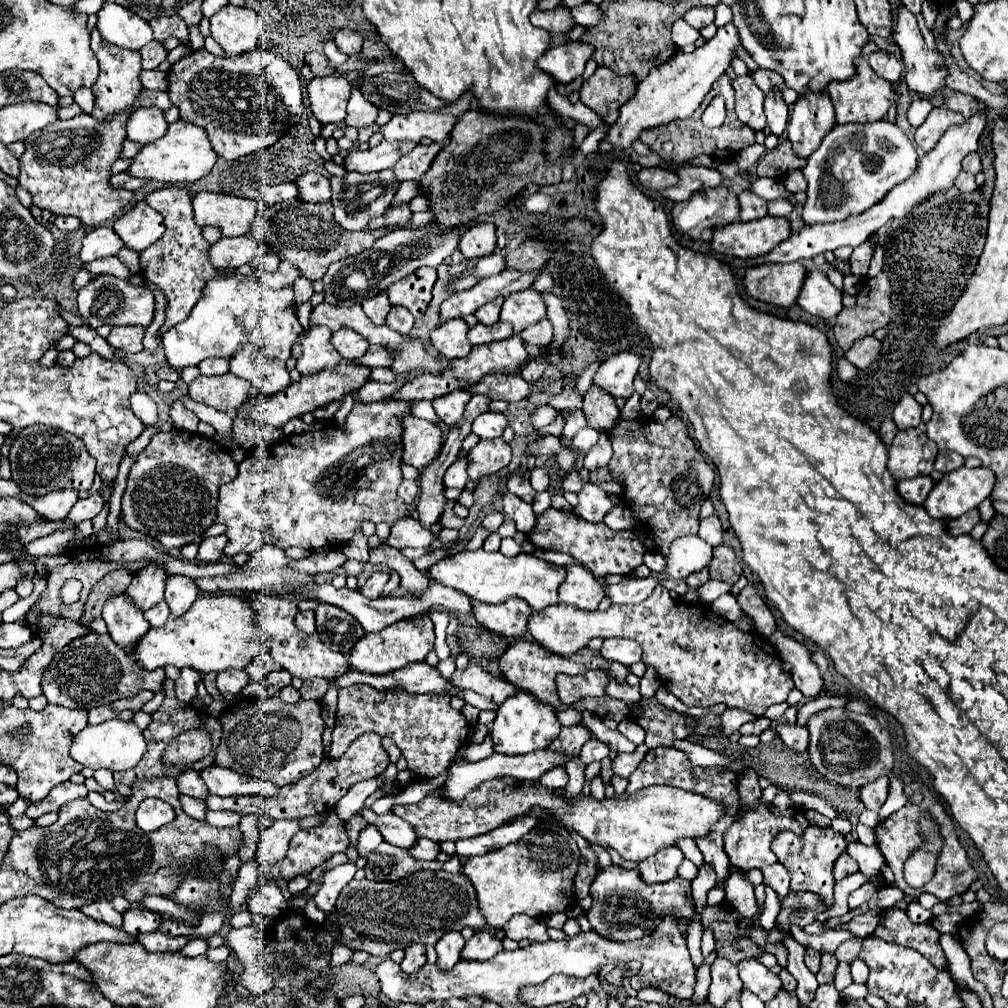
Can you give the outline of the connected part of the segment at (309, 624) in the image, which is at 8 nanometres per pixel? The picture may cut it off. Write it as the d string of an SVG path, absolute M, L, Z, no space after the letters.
M313 610L299 612L295 618L295 626L305 634L315 634L315 612Z

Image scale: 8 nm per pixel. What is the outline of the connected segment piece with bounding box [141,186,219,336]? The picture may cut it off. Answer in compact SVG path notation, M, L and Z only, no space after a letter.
M179 186L161 188L147 196L147 204L163 216L165 226L167 226L163 238L157 240L157 244L151 244L149 248L145 248L141 252L143 276L149 282L157 284L167 296L167 318L165 318L165 324L161 326L161 330L157 332L159 336L163 336L163 332L167 332L167 328L183 322L189 316L191 308L197 304L205 282L211 280L213 276L219 276L219 272L209 262L211 244L203 238L201 226L197 226L193 220L191 198L193 198L191 192L187 188L179 188Z

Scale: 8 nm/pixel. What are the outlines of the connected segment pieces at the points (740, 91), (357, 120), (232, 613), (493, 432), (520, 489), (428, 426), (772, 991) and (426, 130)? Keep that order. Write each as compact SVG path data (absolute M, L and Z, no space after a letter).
M737 76L733 80L735 88L735 114L737 118L753 128L755 132L763 130L765 124L765 114L763 114L763 100L765 94L753 84L751 76Z
M351 82L351 100L347 106L347 116L345 116L345 126L365 126L365 124L373 124L377 118L377 108L365 98L361 96L361 88L359 82Z
M217 594L203 596L183 616L169 616L163 628L149 628L149 632L135 644L133 656L145 670L163 668L167 664L175 668L195 668L197 672L223 672L227 668L245 668L249 660L265 652L265 646L253 642L257 624L253 624L253 610L245 604L245 598Z
M483 412L481 416L475 418L473 422L473 432L479 438L497 438L503 434L507 426L507 416L499 414L499 412Z
M511 476L511 478L507 478L507 488L509 488L509 492L513 492L513 494L517 494L517 496L535 496L535 491L531 484L529 484L527 480L519 478L519 476Z
M411 414L401 418L401 426L403 426L403 434L401 434L403 462L419 470L423 466L429 466L437 458L437 452L441 450L443 444L441 430L435 424Z
M745 958L739 962L739 978L743 982L743 988L753 992L763 1002L773 1000L777 992L781 990L781 980L777 974L771 974L761 962L753 958Z
M411 112L411 114L395 114L389 124L381 126L385 140L401 142L411 140L419 142L421 138L431 138L433 142L447 142L453 126L457 124L457 116L443 112Z

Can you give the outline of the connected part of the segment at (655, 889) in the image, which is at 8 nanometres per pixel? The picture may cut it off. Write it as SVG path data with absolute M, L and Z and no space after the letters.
M619 866L597 870L589 896L593 898L593 906L585 912L585 916L591 922L591 930L607 940L639 940L653 932L665 916L693 918L695 912L691 882L675 878L665 884L649 886L641 880L639 870L623 870Z

